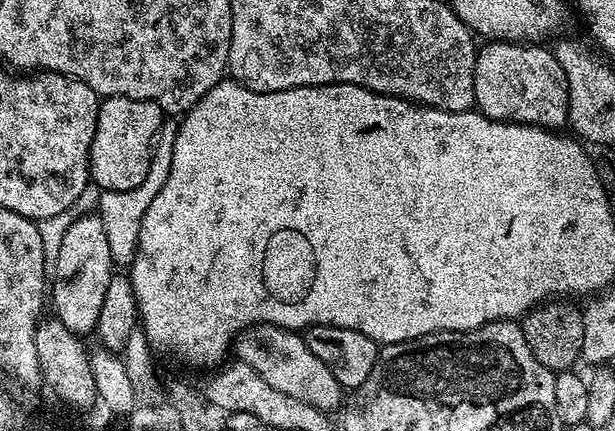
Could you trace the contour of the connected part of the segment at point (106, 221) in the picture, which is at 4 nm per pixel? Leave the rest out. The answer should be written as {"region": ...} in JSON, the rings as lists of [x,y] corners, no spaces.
{"region":[[[168,119],[163,122],[152,147],[150,171],[146,171],[146,179],[142,179],[142,183],[138,183],[138,187],[134,187],[130,191],[101,192],[98,216],[102,219],[102,227],[106,231],[106,243],[110,243],[110,255],[117,266],[127,266],[136,254],[142,219],[146,215],[150,203],[154,203],[154,195],[158,195],[158,191],[162,191],[162,183],[166,183],[166,175],[170,175],[170,159],[174,157],[174,139],[179,129],[179,120]]]}

